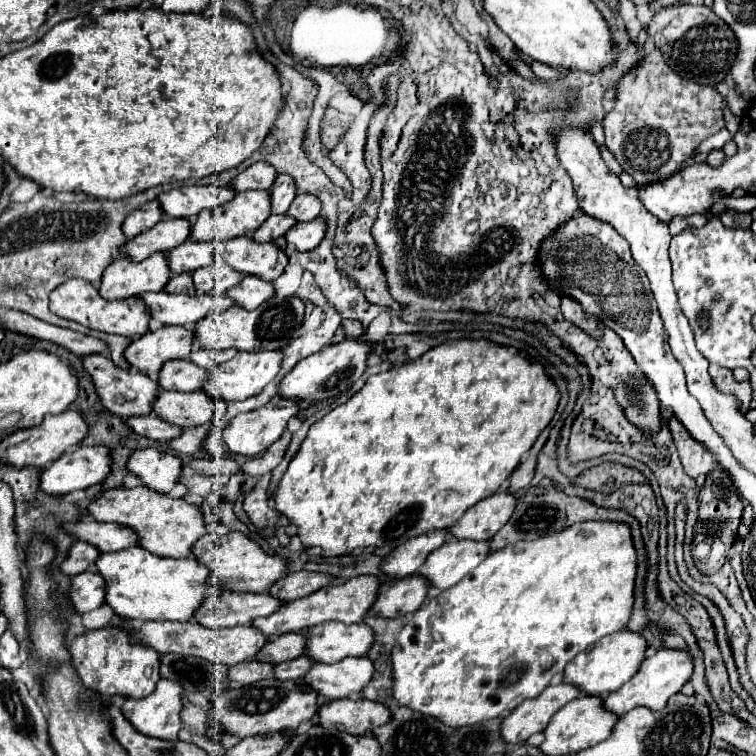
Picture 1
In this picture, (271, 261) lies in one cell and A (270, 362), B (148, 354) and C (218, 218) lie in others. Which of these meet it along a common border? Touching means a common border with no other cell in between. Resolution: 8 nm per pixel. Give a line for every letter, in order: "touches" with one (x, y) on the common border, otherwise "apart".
A: apart
B: apart
C: touches (239, 236)

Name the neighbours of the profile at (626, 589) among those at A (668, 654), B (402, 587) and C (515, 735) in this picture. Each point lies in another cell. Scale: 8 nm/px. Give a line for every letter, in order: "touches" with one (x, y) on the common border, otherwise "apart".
A: apart
B: touches (415, 611)
C: touches (524, 701)

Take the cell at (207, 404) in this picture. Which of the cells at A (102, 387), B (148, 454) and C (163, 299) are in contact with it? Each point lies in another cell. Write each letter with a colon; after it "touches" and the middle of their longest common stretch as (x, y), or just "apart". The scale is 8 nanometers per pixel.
A: touches (153, 401)
B: apart
C: apart

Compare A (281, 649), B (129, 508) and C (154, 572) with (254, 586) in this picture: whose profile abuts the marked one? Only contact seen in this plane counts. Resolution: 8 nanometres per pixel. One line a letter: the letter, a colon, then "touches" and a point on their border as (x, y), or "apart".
A: apart
B: touches (195, 542)
C: touches (206, 570)

